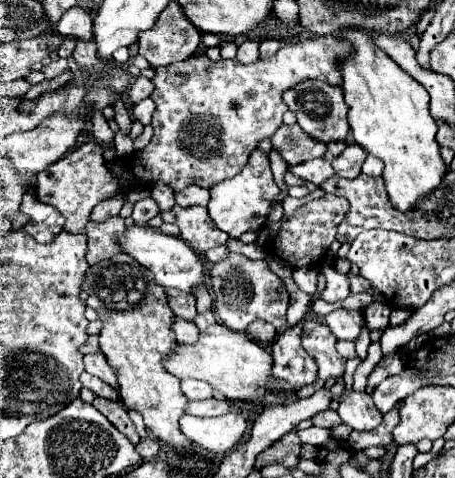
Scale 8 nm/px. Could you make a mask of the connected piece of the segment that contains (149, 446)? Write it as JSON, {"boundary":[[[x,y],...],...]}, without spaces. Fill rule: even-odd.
{"boundary":[[[143,438],[143,440],[139,440],[139,444],[135,448],[143,456],[143,460],[153,460],[159,452],[159,442],[153,440],[153,438]]]}

